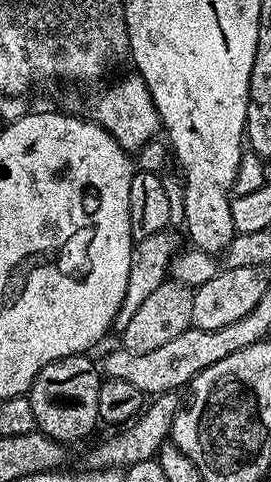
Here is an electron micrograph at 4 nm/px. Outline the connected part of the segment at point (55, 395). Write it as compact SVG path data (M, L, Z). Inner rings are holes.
M86 355L61 357L59 361L48 363L48 367L36 375L28 396L37 432L71 443L80 440L89 429L99 427L97 403L103 378L99 366L95 362L93 365L88 358Z

